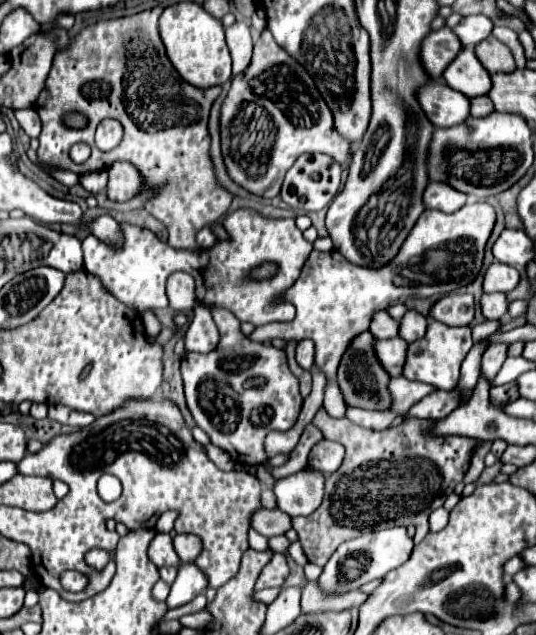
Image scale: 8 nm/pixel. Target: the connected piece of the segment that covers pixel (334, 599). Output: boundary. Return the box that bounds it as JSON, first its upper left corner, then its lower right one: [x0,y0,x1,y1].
[301,581,367,613]

